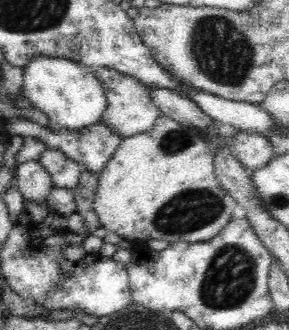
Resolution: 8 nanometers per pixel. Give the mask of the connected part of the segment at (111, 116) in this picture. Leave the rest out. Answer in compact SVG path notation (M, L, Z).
M101 67L93 71L103 83L107 99L107 106L101 113L98 127L110 126L121 138L129 138L129 136L135 136L153 128L161 112L150 96L149 85L112 68Z

